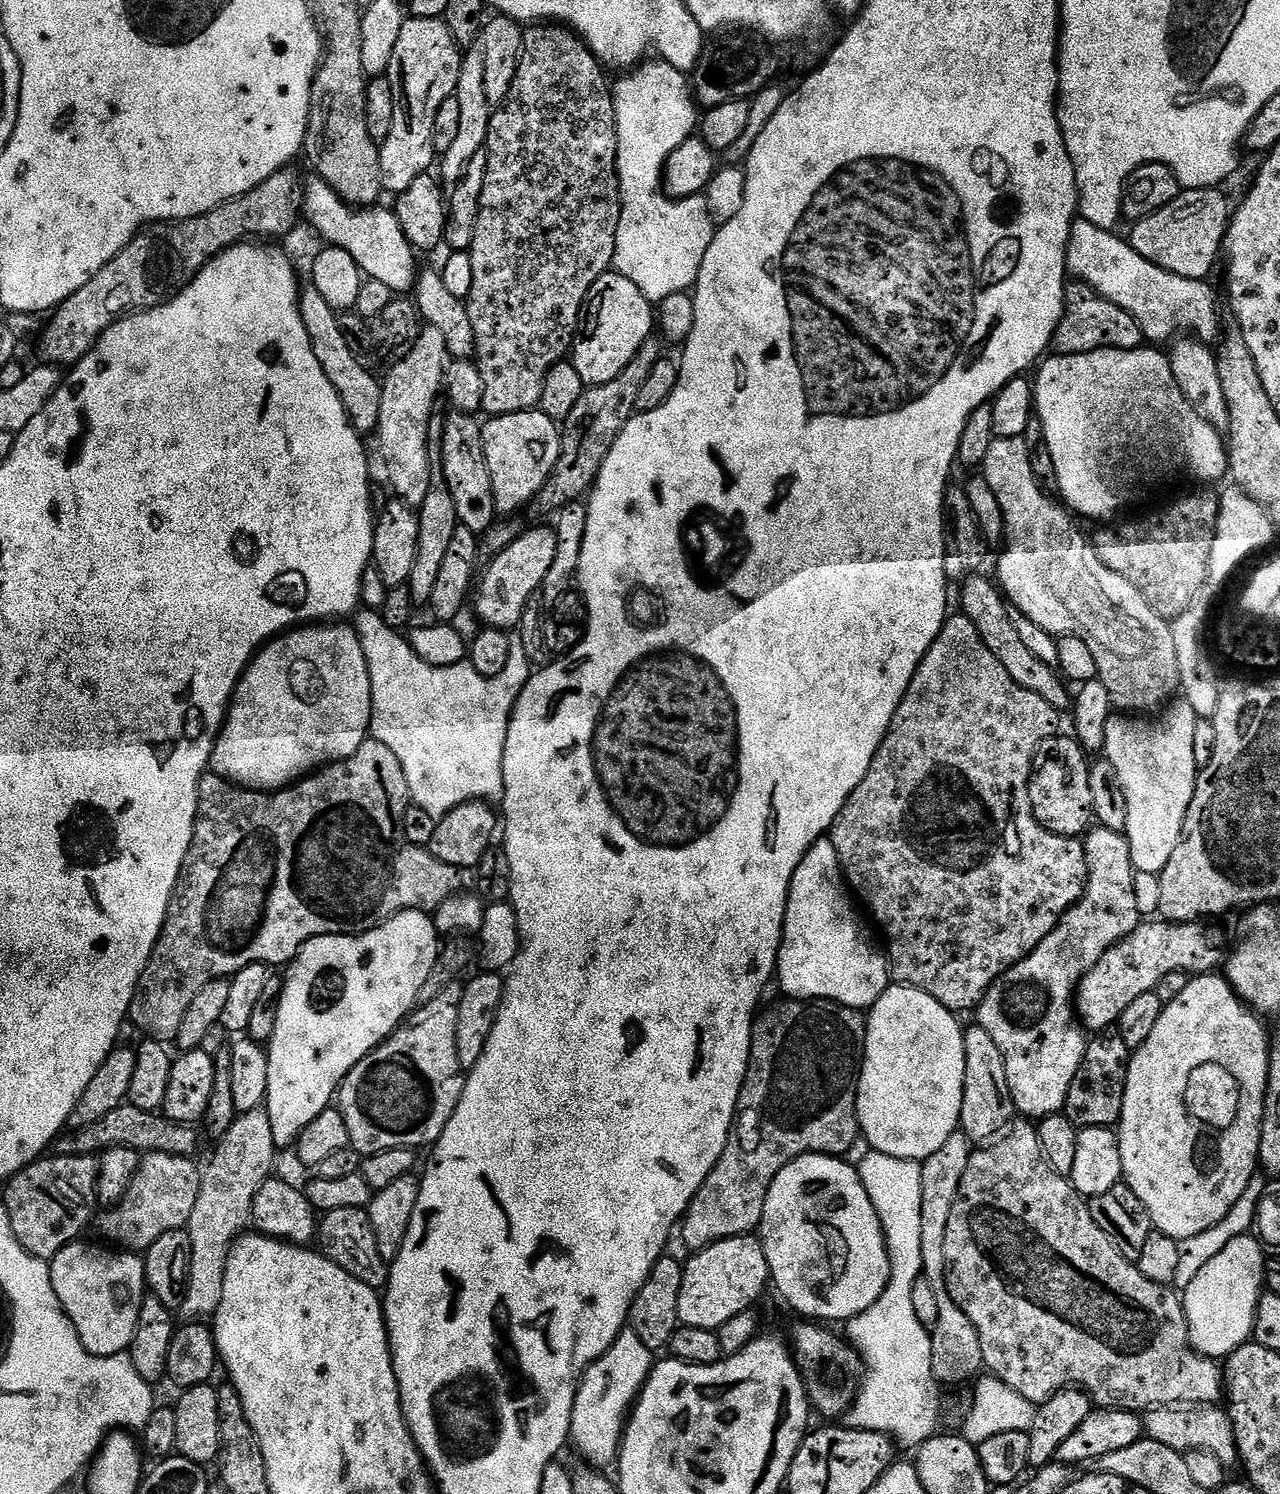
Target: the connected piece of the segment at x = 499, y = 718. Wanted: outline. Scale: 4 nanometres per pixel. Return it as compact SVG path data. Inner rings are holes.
M359 609L353 617L352 627L358 634L359 641L362 642L362 652L366 654L366 662L370 670L370 682L372 683L371 739L382 742L382 746L390 746L390 750L394 750L395 756L398 757L398 762L402 762L402 770L406 774L411 803L416 804L422 810L426 810L426 814L439 818L450 810L457 808L459 804L465 804L467 800L503 801L504 751L506 750L506 738L508 737L508 724L512 720L512 708L516 705L516 699L520 697L520 692L526 686L530 675L530 661L520 635L509 635L510 656L506 668L497 677L486 678L482 674L478 674L478 670L469 662L455 664L454 666L442 666L441 668L435 668L426 662L422 662L422 658L418 658L418 654L413 650L411 641L407 637L402 638L403 635L397 629L386 626L385 620L375 609Z

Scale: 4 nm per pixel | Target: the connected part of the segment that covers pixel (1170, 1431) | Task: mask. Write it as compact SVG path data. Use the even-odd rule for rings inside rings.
M1198 1404L1195 1406L1161 1406L1149 1408L1143 1413L1144 1436L1154 1442L1162 1442L1162 1446L1170 1446L1170 1450L1178 1453L1209 1452L1217 1456L1226 1466L1237 1463L1236 1439L1232 1429L1232 1421L1227 1411L1220 1406Z

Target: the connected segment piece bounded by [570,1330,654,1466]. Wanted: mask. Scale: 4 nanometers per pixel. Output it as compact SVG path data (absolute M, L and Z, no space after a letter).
M630 1330L621 1332L620 1336L607 1350L604 1356L598 1358L588 1367L584 1373L580 1387L576 1389L576 1401L574 1402L574 1410L572 1411L572 1434L571 1443L576 1443L576 1448L581 1452L583 1459L593 1466L608 1466L612 1459L617 1459L618 1453L622 1448L622 1437L626 1427L626 1421L630 1416L630 1409L636 1402L644 1383L647 1382L648 1376L654 1367L654 1354L642 1342L642 1338L638 1338L638 1334L634 1334Z

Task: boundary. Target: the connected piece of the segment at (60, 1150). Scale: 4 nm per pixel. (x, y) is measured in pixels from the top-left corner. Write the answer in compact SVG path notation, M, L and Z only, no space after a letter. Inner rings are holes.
M125 1102L120 1107L110 1110L106 1118L94 1122L94 1126L78 1128L61 1135L55 1141L54 1152L57 1156L96 1156L106 1148L126 1146L141 1154L161 1152L171 1156L192 1158L197 1155L196 1131L193 1125L179 1124L160 1112L138 1110L132 1104Z

